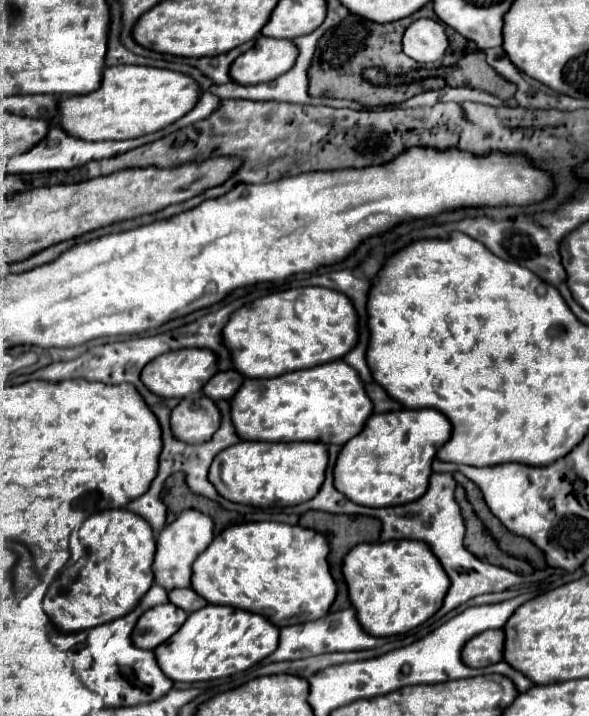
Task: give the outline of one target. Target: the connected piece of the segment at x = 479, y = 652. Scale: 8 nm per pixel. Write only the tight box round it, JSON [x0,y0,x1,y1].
[463,630,505,668]

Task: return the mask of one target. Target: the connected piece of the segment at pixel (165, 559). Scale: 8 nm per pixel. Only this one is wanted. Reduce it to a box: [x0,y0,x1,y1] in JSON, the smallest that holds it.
[153,510,213,590]

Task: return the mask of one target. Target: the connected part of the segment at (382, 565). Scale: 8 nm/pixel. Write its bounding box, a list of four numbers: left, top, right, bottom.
[343,540,451,636]

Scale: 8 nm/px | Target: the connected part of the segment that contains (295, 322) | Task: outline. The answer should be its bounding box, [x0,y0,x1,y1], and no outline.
[223,288,359,378]

